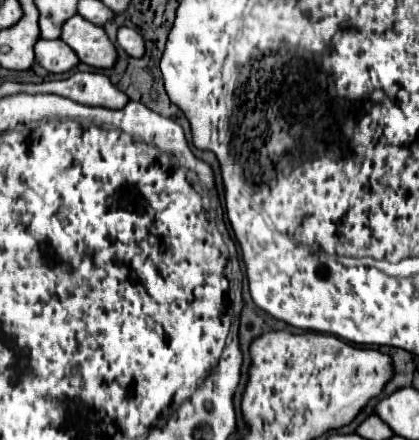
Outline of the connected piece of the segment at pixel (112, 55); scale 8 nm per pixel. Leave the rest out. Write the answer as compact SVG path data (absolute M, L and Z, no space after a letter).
M72 16L62 24L60 36L80 58L80 62L94 68L112 68L116 62L116 48L104 30L82 16Z

